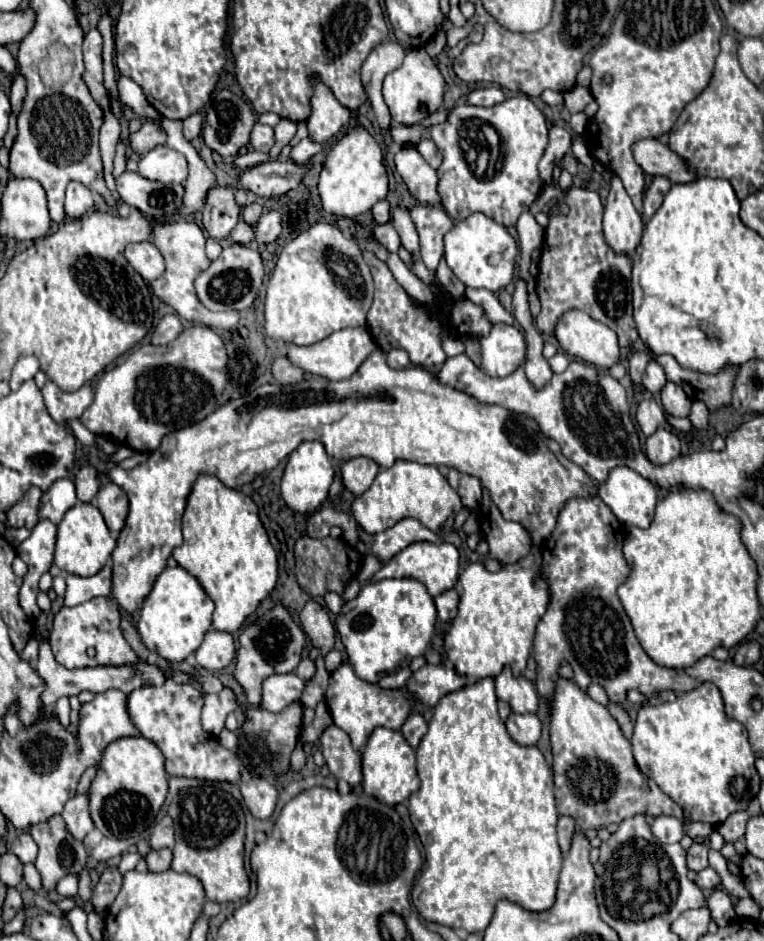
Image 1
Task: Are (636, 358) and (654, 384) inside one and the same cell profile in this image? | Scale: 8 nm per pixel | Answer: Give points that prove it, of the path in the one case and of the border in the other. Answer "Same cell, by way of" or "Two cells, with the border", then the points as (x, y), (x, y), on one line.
Two cells, with the border (641, 387), (641, 380), (644, 376), (645, 368), (653, 358)

